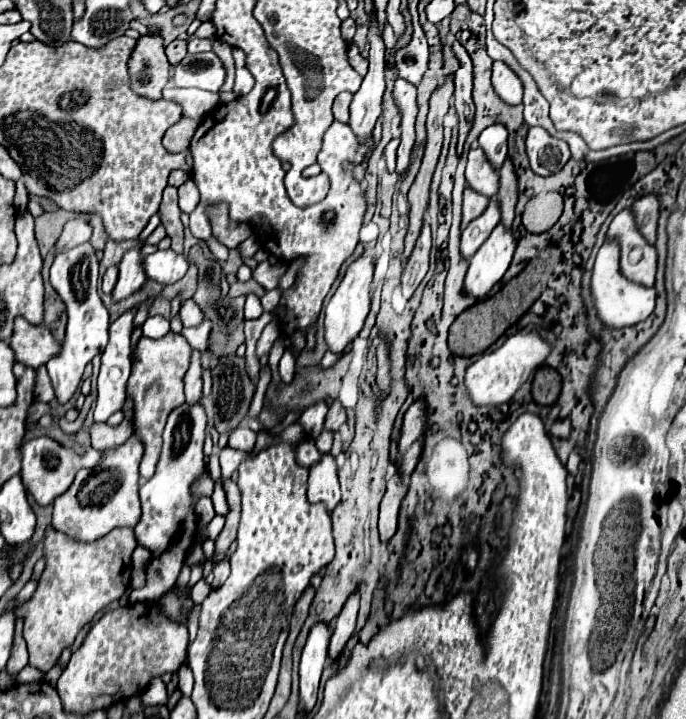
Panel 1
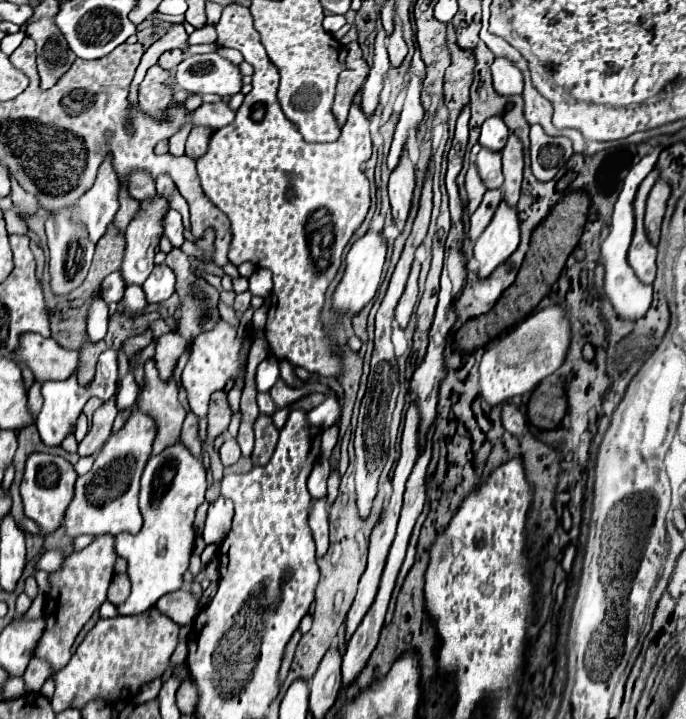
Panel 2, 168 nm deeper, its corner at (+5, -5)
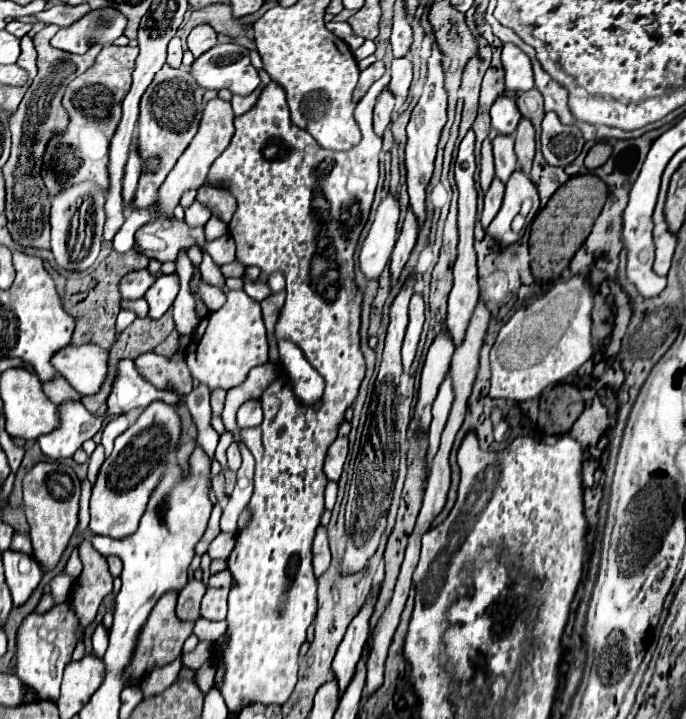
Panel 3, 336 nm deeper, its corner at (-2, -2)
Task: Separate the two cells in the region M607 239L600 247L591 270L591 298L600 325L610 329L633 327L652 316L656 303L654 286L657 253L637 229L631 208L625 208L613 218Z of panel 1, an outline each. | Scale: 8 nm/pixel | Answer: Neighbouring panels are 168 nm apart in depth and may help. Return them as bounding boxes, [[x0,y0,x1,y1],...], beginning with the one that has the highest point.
[[606,208,657,287],[591,239,656,329]]

